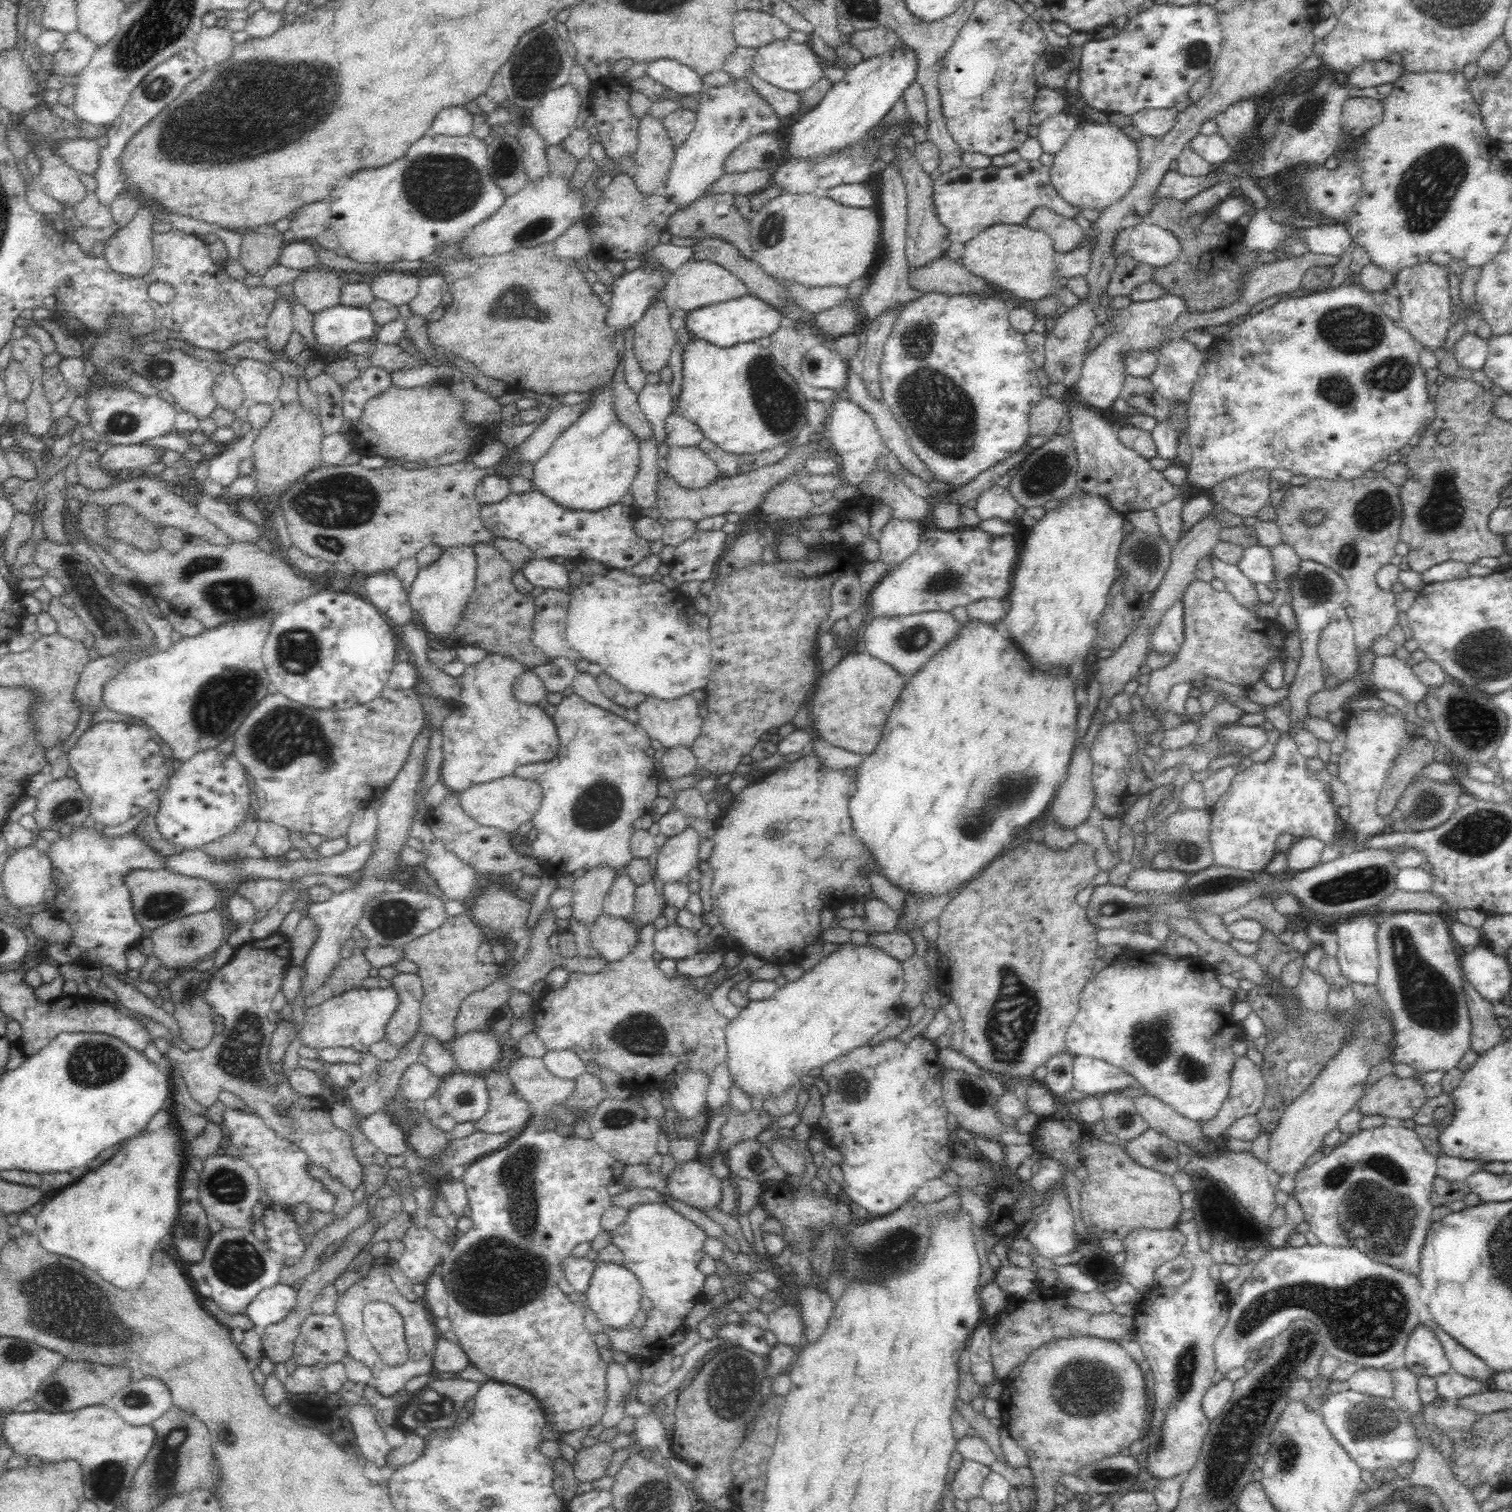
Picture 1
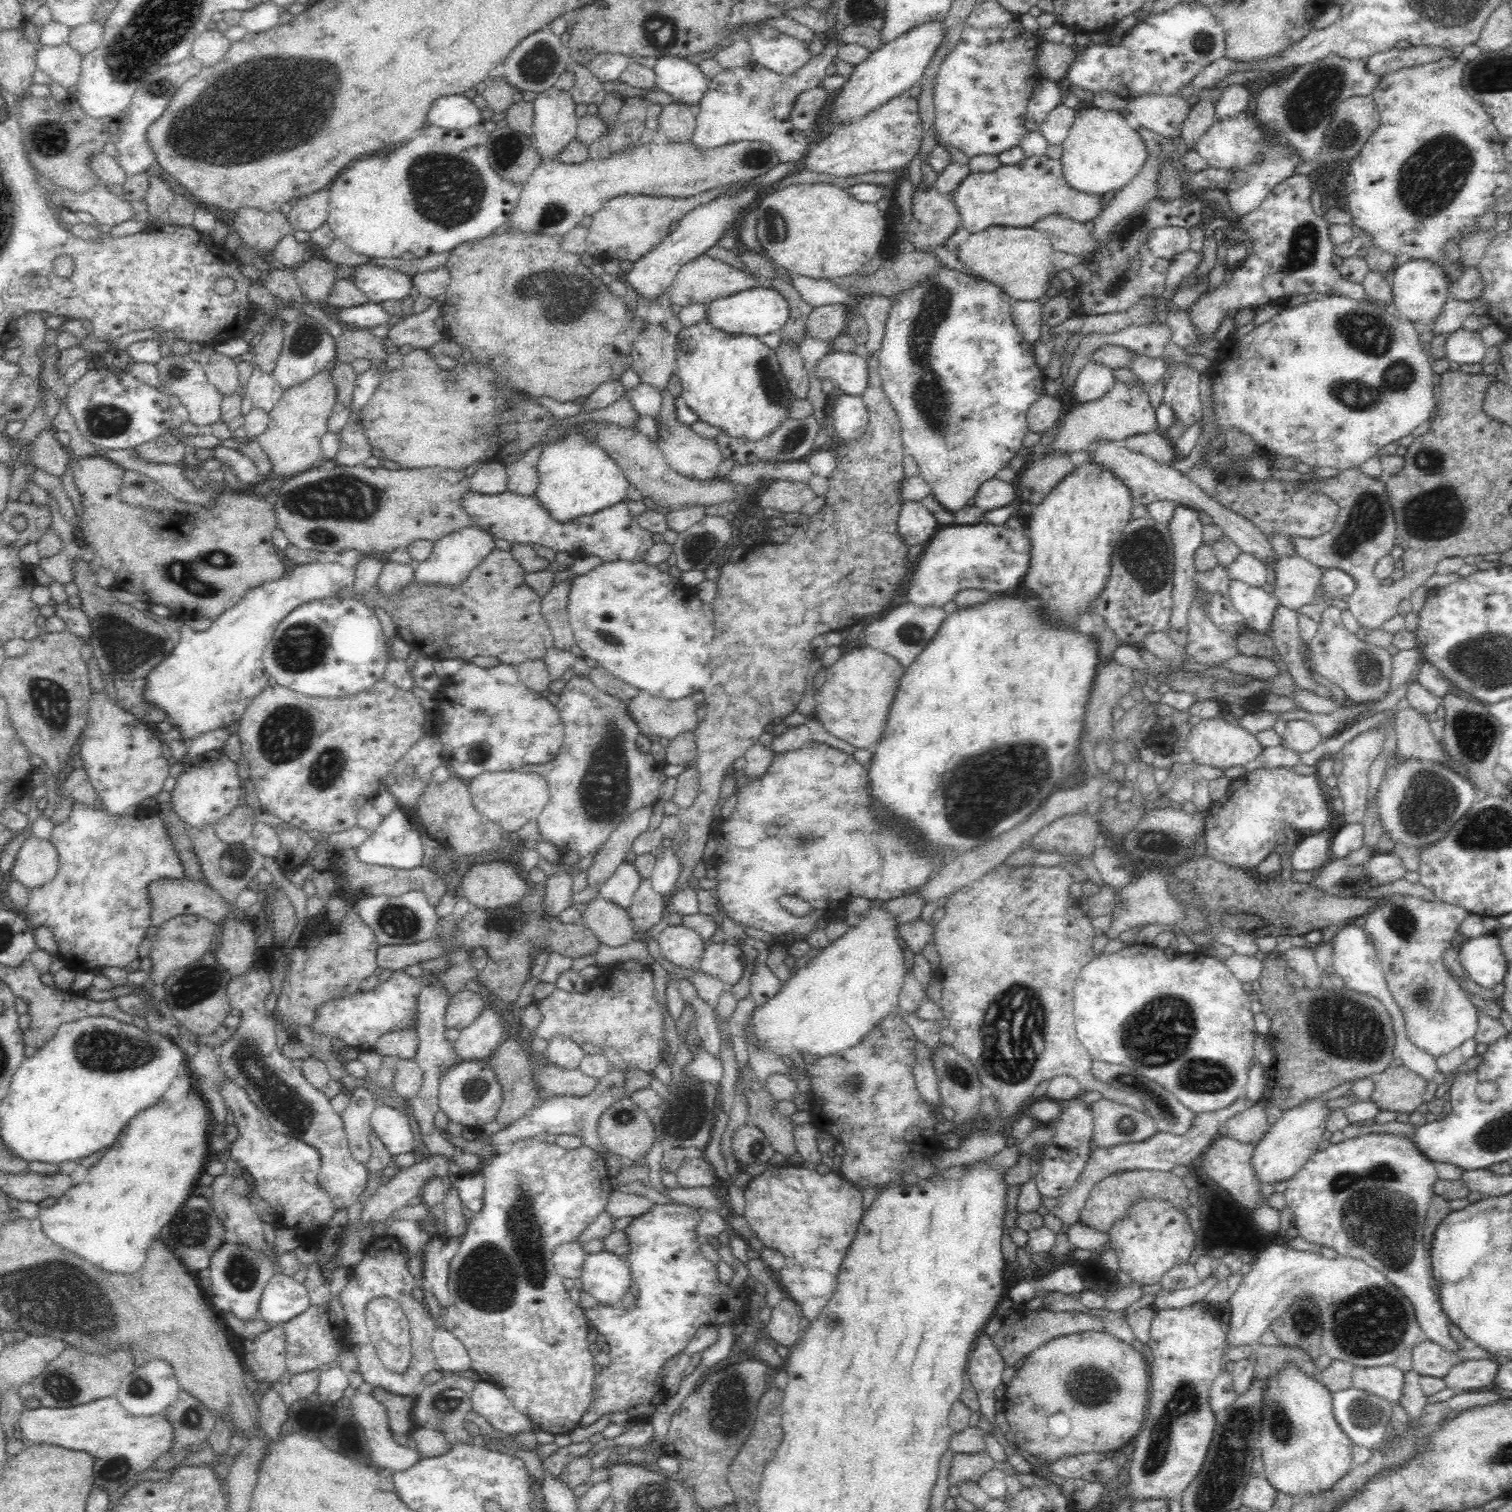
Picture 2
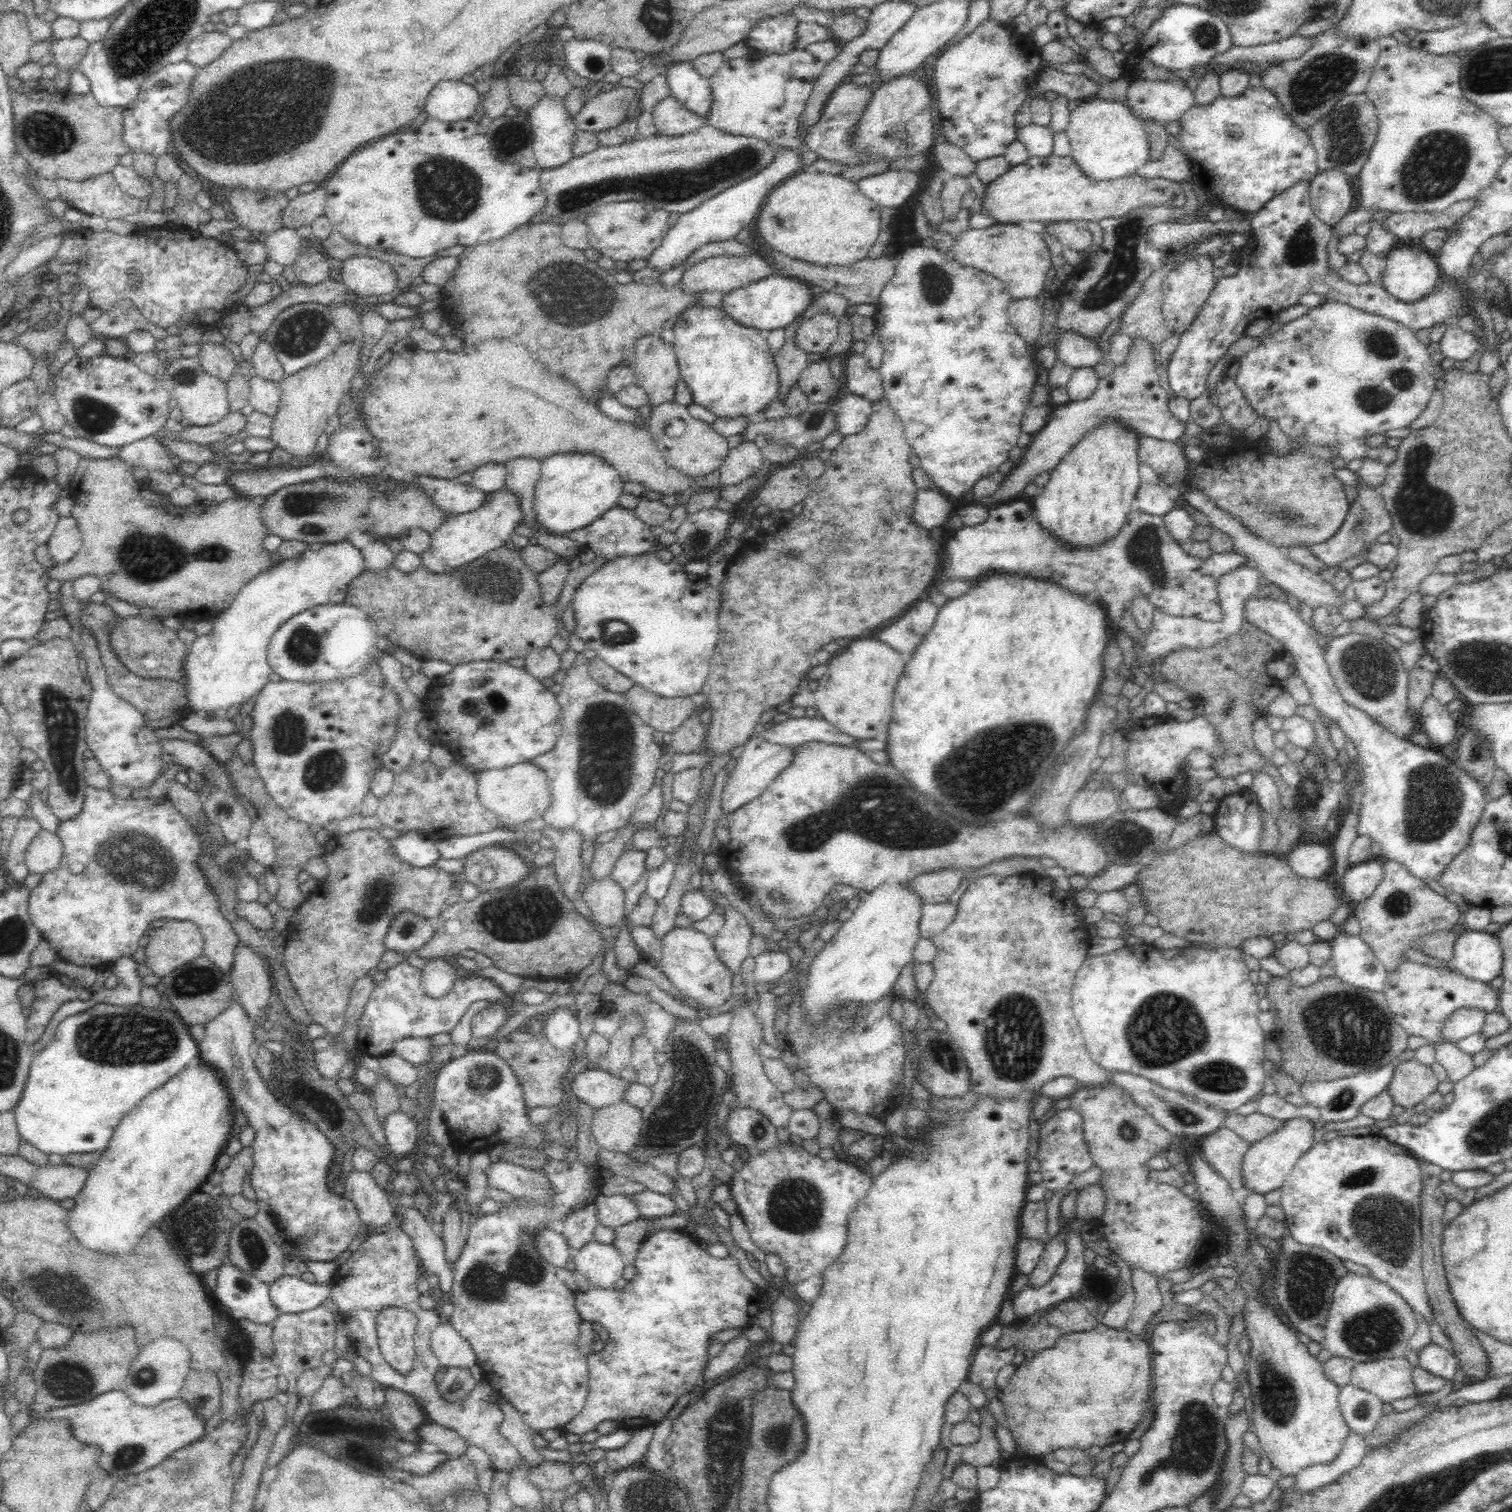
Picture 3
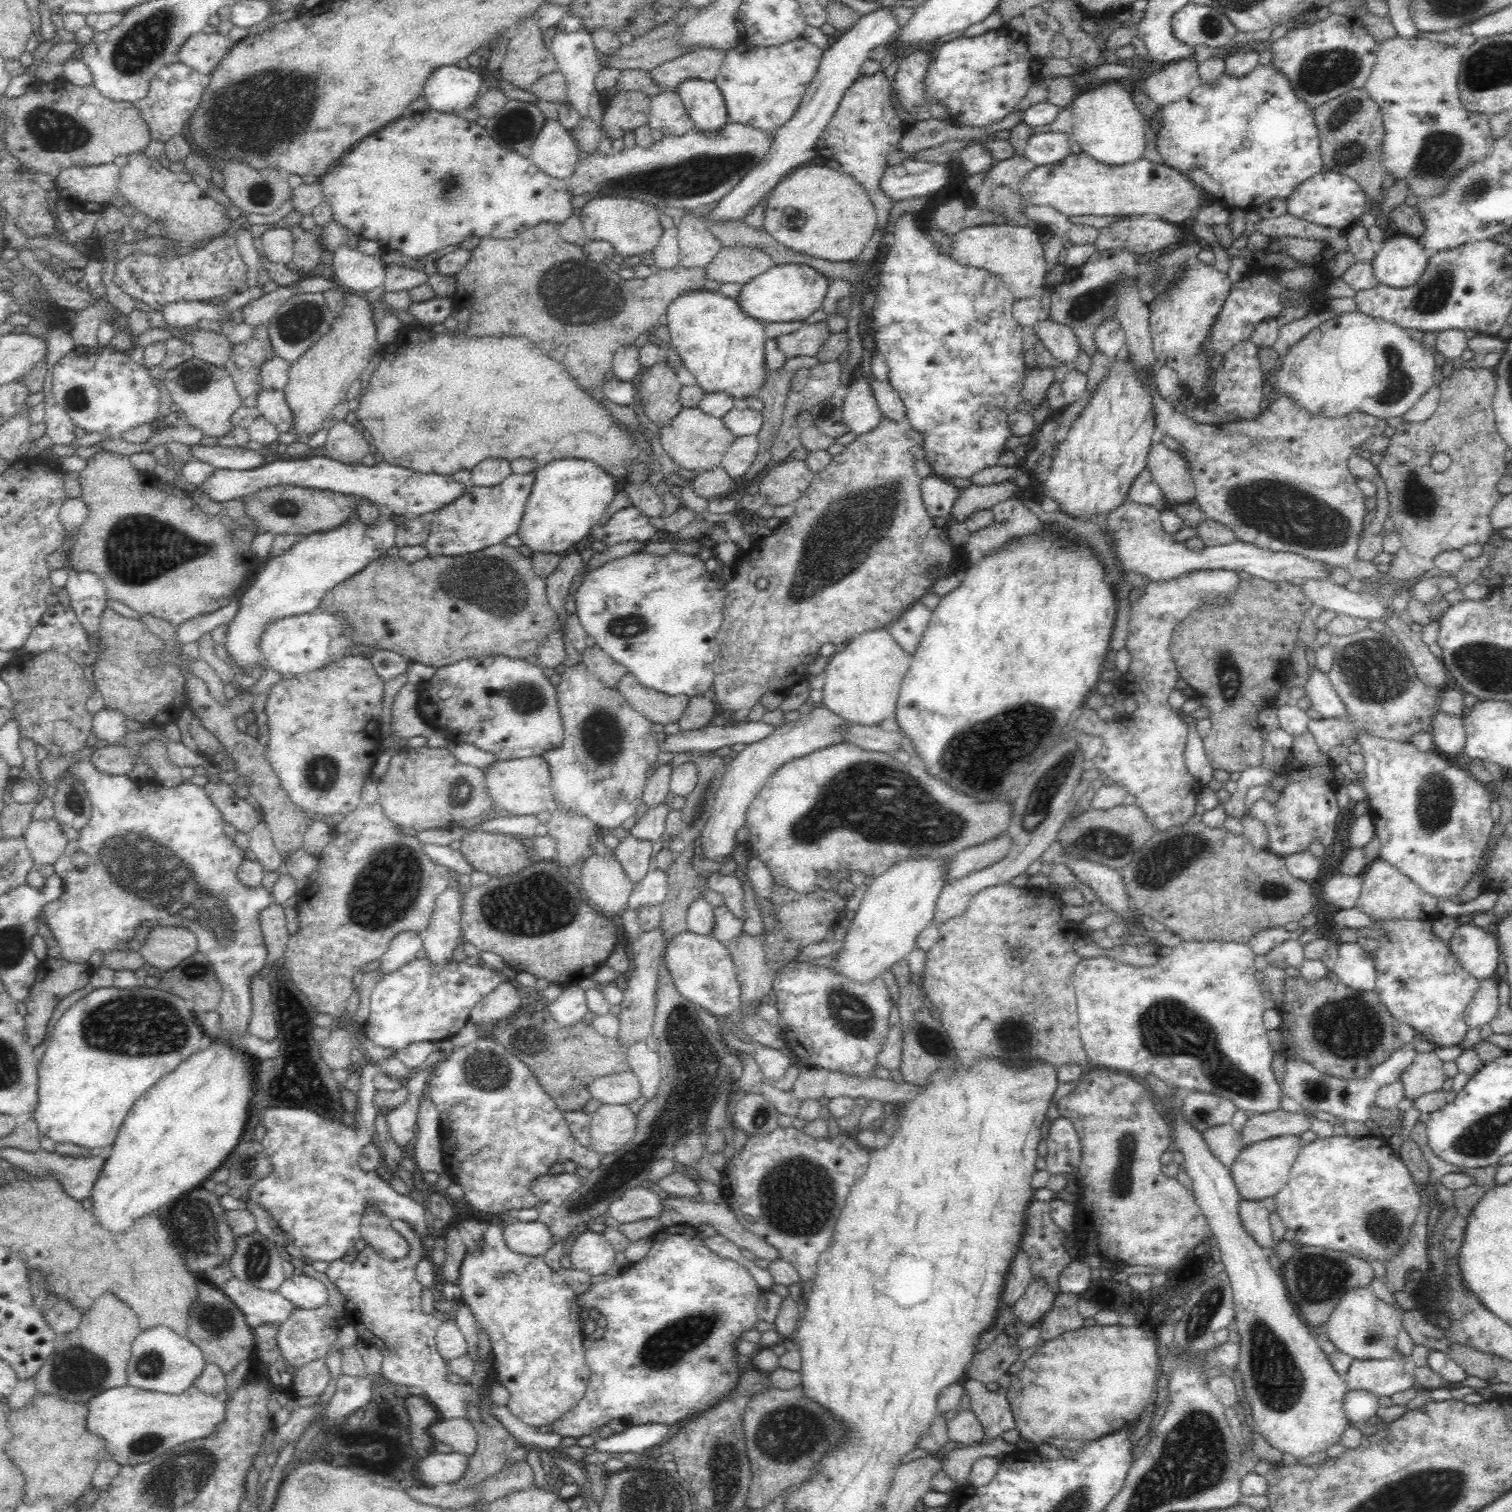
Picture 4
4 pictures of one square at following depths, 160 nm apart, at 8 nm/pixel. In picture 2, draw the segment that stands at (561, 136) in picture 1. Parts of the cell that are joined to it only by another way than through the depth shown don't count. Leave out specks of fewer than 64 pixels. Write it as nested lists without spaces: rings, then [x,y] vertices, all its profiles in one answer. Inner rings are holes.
[[[556,86],[538,93],[533,100],[533,133],[542,159],[554,160],[575,139],[576,105],[569,90]]]

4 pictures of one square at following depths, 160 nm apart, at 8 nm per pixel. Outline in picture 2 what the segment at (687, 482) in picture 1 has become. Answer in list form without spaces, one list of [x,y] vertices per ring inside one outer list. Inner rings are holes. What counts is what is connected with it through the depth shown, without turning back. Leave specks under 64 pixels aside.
[[[667,387],[662,388],[661,393],[663,403],[658,418],[655,420],[658,426],[659,449],[666,459],[668,467],[679,475],[694,480],[714,479],[716,472],[718,472],[718,466],[723,461],[716,441],[713,438],[701,437],[698,433],[694,433],[688,425],[679,424],[674,410],[673,394]]]

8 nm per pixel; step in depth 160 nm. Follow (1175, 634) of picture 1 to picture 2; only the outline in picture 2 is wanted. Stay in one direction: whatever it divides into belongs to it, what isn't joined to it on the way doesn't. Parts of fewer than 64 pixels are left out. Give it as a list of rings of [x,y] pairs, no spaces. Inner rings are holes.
[[[1179,505],[1174,509],[1172,520],[1169,522],[1168,530],[1172,538],[1173,551],[1173,578],[1172,578],[1172,606],[1170,606],[1170,619],[1167,622],[1165,634],[1170,636],[1172,632],[1182,632],[1187,628],[1188,611],[1195,592],[1194,555],[1196,549],[1203,543],[1202,522],[1199,519],[1199,511],[1185,505]]]

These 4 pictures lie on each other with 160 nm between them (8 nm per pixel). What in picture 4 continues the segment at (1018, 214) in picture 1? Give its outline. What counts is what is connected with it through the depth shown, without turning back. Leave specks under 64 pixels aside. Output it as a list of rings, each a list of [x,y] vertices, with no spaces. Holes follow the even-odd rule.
[[[1082,153],[1068,154],[1058,163],[1036,166],[1022,178],[1016,191],[1025,201],[1026,207],[1052,207],[1066,217],[1092,215],[1111,219],[1118,216],[1142,215],[1183,225],[1186,225],[1187,221],[1196,214],[1201,201],[1196,186],[1187,176],[1179,174],[1174,168],[1148,162],[1144,158],[1126,166],[1110,167],[1106,164],[1098,164],[1090,156]]]

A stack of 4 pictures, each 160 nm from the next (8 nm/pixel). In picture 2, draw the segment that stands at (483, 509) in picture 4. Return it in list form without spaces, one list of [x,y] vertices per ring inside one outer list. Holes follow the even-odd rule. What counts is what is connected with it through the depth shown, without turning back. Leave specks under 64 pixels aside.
[[[476,525],[451,532],[433,543],[431,555],[424,562],[415,565],[413,579],[418,585],[438,585],[452,590],[464,583],[470,571],[473,571],[482,559],[490,554],[494,540],[494,536]]]

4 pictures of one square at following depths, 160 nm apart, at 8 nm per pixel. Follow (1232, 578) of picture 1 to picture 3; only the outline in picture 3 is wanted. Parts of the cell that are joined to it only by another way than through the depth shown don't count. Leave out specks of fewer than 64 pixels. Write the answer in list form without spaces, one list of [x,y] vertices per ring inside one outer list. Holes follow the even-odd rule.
[[[1256,594],[1248,596],[1246,600],[1244,600],[1243,604],[1243,620],[1246,624],[1251,624],[1257,630],[1262,630],[1266,632],[1272,639],[1279,640],[1280,644],[1283,644],[1283,648],[1285,648],[1286,653],[1289,653],[1295,661],[1295,669],[1297,673],[1302,678],[1302,681],[1306,683],[1306,687],[1308,687],[1308,691],[1312,693],[1312,703],[1313,706],[1323,712],[1331,721],[1336,721],[1338,726],[1342,728],[1345,732],[1346,738],[1349,738],[1354,742],[1356,749],[1358,749],[1358,757],[1360,757],[1360,761],[1362,761],[1362,765],[1364,765],[1364,772],[1362,773],[1361,782],[1364,787],[1363,799],[1361,800],[1361,807],[1359,810],[1358,821],[1356,825],[1356,834],[1357,836],[1366,836],[1372,837],[1374,842],[1380,844],[1382,846],[1381,857],[1389,858],[1390,860],[1397,860],[1401,862],[1410,872],[1416,876],[1416,878],[1426,878],[1426,880],[1437,880],[1438,876],[1444,872],[1444,868],[1446,868],[1446,864],[1454,858],[1456,852],[1460,852],[1466,844],[1468,844],[1468,836],[1470,836],[1470,832],[1474,830],[1474,824],[1478,822],[1478,816],[1482,814],[1482,808],[1486,806],[1486,800],[1484,800],[1484,793],[1486,789],[1480,786],[1480,783],[1476,781],[1476,779],[1472,779],[1466,772],[1462,771],[1460,768],[1457,768],[1453,762],[1448,760],[1444,757],[1440,752],[1436,752],[1432,746],[1422,746],[1412,743],[1412,741],[1408,741],[1406,738],[1401,739],[1397,736],[1394,736],[1389,730],[1386,730],[1384,725],[1381,725],[1378,721],[1373,719],[1371,716],[1368,716],[1366,712],[1358,710],[1356,707],[1352,705],[1348,705],[1344,700],[1343,697],[1340,695],[1340,692],[1337,690],[1335,686],[1335,681],[1333,676],[1331,675],[1330,670],[1327,668],[1323,650],[1320,647],[1319,640],[1314,634],[1312,627],[1302,619],[1298,610],[1290,607],[1288,603],[1284,600],[1276,599],[1276,598],[1269,598],[1268,596],[1262,596],[1259,598]]]

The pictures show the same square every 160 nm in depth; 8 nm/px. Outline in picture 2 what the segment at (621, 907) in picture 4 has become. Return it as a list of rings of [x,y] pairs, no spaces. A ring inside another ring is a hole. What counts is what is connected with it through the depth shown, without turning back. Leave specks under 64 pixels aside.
[[[600,896],[587,903],[581,923],[598,937],[598,942],[612,948],[638,938],[627,910],[619,908],[614,902],[603,900]]]

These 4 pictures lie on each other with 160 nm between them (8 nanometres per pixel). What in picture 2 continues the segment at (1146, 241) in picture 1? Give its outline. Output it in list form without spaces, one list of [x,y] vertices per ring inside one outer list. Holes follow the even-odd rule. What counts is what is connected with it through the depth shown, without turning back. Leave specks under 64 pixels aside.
[[[1158,227],[1147,236],[1146,244],[1153,255],[1171,261],[1176,255],[1189,249],[1190,233],[1187,227]]]

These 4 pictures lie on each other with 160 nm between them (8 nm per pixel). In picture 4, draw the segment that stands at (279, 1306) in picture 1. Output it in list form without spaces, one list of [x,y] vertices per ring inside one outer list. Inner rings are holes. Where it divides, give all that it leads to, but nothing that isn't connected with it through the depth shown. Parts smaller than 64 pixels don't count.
[[[304,1274],[286,1279],[277,1290],[294,1308],[315,1309],[325,1305],[328,1300],[326,1286]]]

